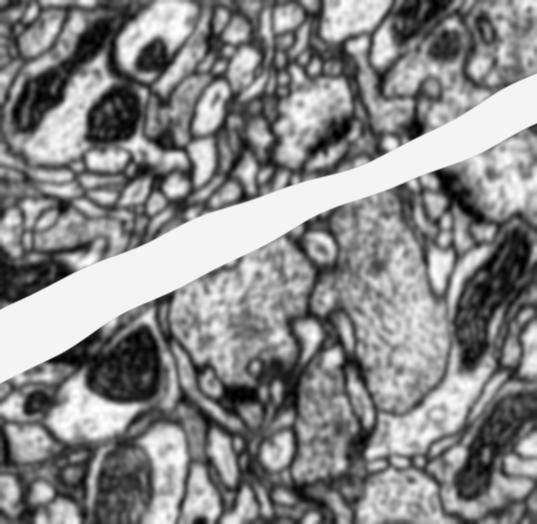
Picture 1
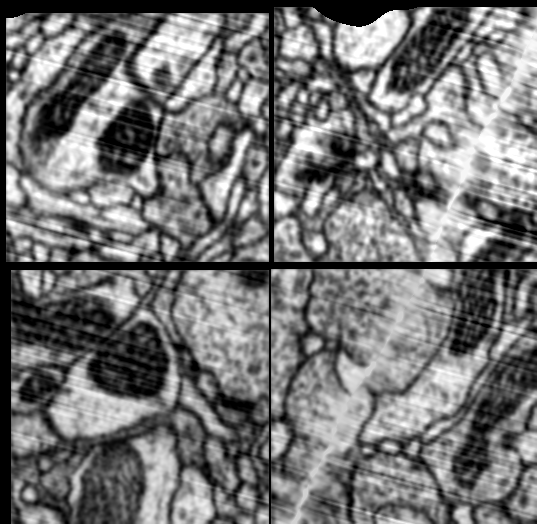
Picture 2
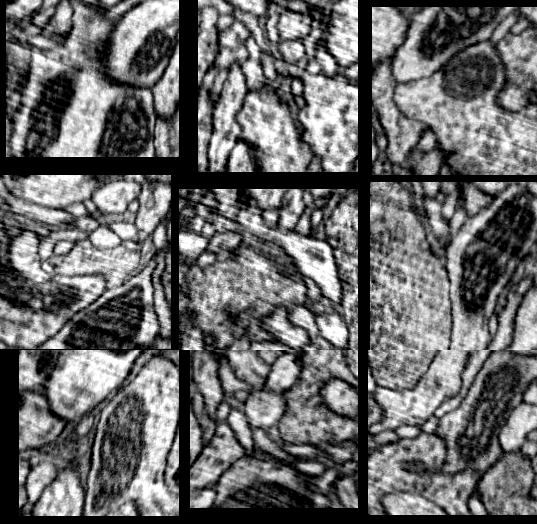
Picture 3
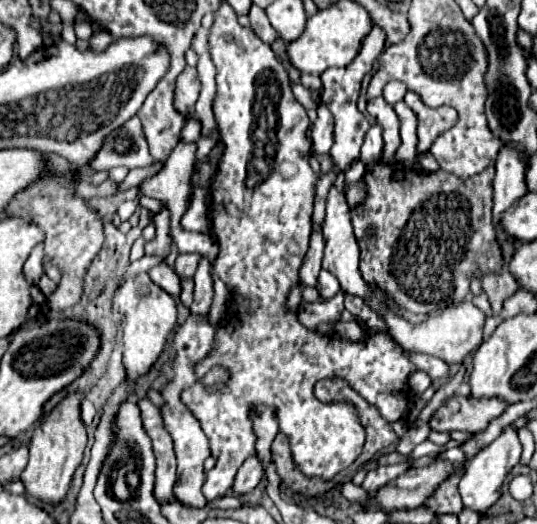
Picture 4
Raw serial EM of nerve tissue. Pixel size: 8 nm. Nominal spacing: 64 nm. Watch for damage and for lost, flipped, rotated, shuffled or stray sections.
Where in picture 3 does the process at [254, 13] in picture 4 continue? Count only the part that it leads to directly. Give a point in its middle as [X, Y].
[292, 51]

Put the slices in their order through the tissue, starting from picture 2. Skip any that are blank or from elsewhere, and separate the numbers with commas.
2, 1, 3, 4

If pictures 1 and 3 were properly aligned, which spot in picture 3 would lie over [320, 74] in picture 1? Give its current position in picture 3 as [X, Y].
[337, 88]

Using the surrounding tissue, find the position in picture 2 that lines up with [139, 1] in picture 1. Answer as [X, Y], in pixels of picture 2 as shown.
[148, 23]

